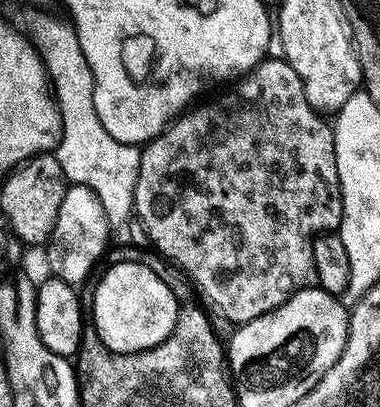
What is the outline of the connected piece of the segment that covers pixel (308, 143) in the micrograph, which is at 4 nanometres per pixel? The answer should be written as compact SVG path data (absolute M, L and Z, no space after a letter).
M285 59L270 60L262 60L255 69L250 70L237 84L230 87L235 89L220 94L215 101L203 100L198 103L203 105L195 104L189 111L175 117L163 133L146 142L142 149L140 171L134 192L133 216L142 220L147 239L168 260L174 261L170 263L186 272L189 284L191 286L194 284L198 288L198 293L207 301L205 302L207 306L215 305L219 315L227 317L228 320L234 321L233 323L251 321L260 315L270 313L290 298L296 290L315 286L318 276L315 271L315 260L312 257L313 240L326 232L335 232L343 219L343 195L336 171L336 147L331 122L325 121L322 118L325 116L314 109L312 103L308 103L308 95L304 95L300 75L292 71L290 64Z

